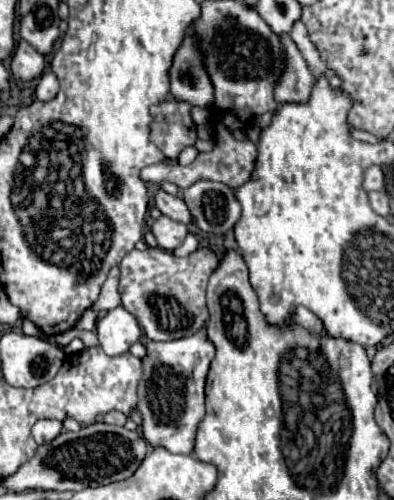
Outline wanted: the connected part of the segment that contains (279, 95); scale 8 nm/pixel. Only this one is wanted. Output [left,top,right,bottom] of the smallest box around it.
[275,35,313,103]

